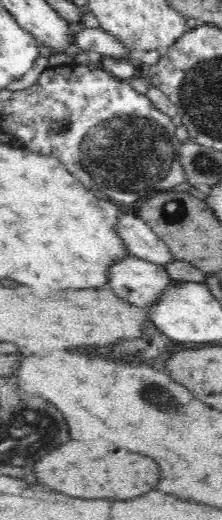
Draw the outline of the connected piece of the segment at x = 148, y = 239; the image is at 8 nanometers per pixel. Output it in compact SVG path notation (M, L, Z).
M130 213L118 215L114 230L122 238L126 250L140 259L160 265L166 265L175 260L165 243L138 216Z

